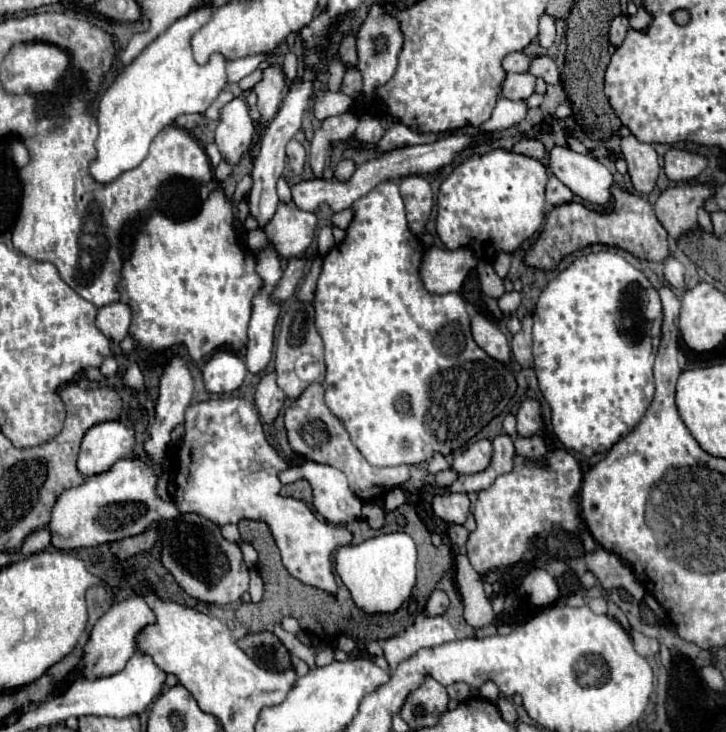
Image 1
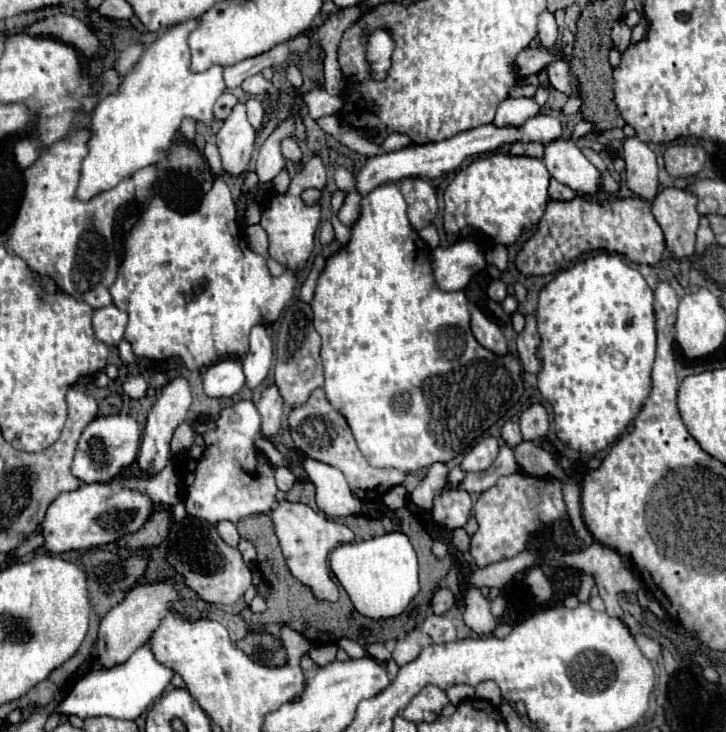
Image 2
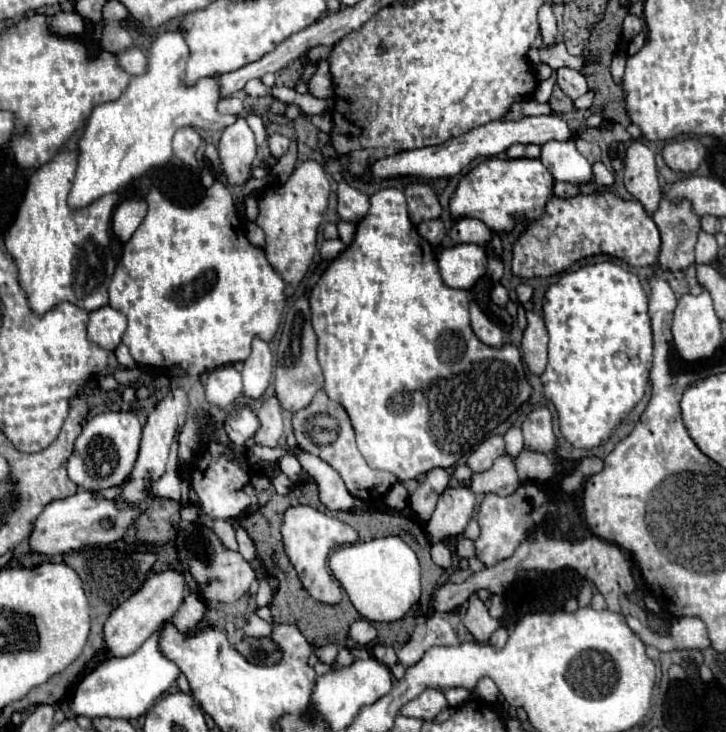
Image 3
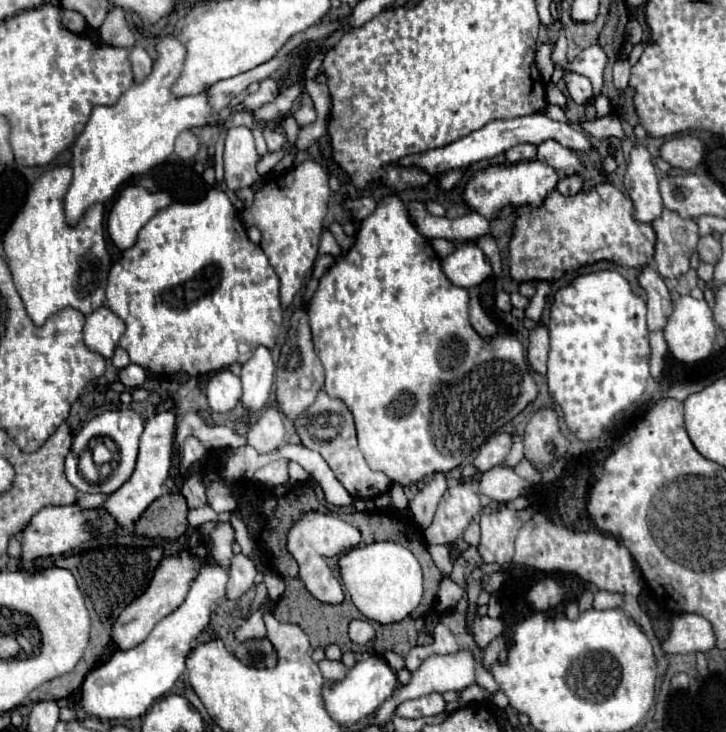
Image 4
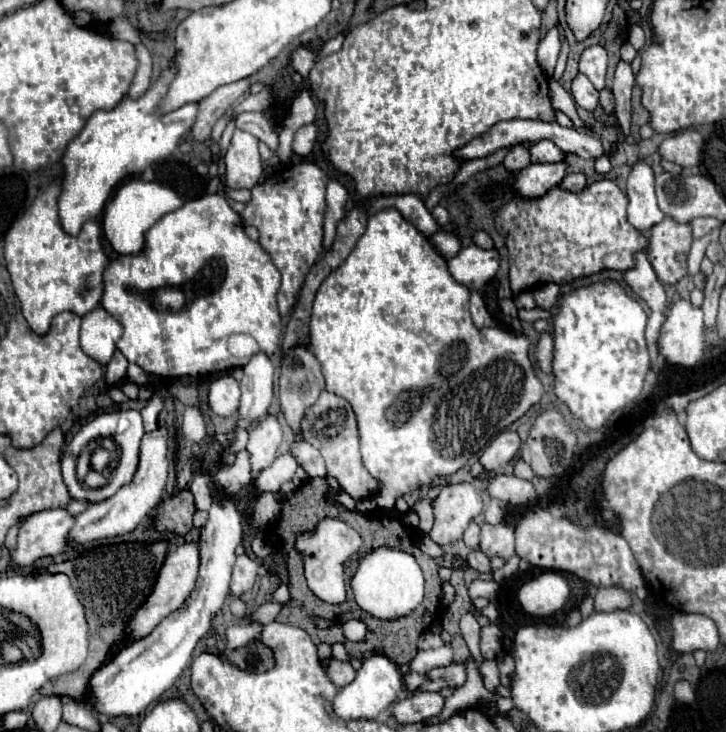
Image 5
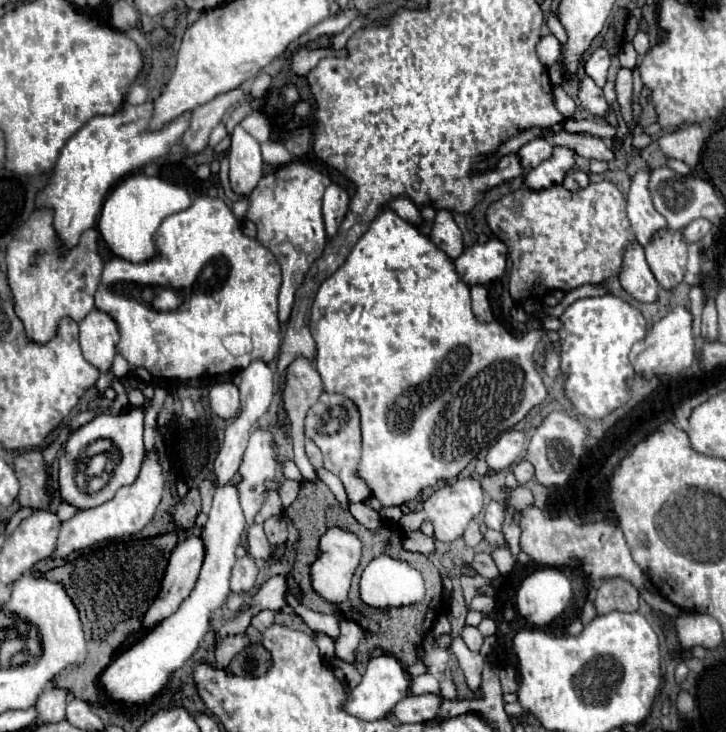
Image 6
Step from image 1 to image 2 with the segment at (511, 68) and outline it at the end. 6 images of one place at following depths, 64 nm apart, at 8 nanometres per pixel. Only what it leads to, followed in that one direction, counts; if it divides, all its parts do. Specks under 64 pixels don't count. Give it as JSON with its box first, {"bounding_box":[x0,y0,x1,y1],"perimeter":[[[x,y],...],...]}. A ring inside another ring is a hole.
{"bounding_box":[516,48,566,76],"perimeter":[[[526,48],[522,50],[518,56],[516,56],[516,72],[522,74],[522,76],[528,76],[528,74],[538,74],[540,68],[552,64],[552,62],[558,62],[558,60],[564,60],[566,56],[562,54],[562,50],[546,50],[546,48]]]}

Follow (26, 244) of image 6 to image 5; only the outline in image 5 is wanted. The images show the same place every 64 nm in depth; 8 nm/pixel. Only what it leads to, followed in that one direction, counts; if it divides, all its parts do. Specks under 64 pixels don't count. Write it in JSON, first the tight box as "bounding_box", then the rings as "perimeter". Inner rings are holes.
{"bounding_box":[4,182,106,336],"perimeter":[[[58,182],[40,190],[34,204],[26,210],[26,216],[12,224],[4,246],[8,272],[22,306],[22,316],[38,336],[44,336],[50,330],[52,318],[60,312],[84,316],[98,306],[102,296],[102,270],[106,266],[106,256],[100,246],[100,224],[96,220],[86,222],[78,238],[64,234],[58,222],[58,194]]]}

